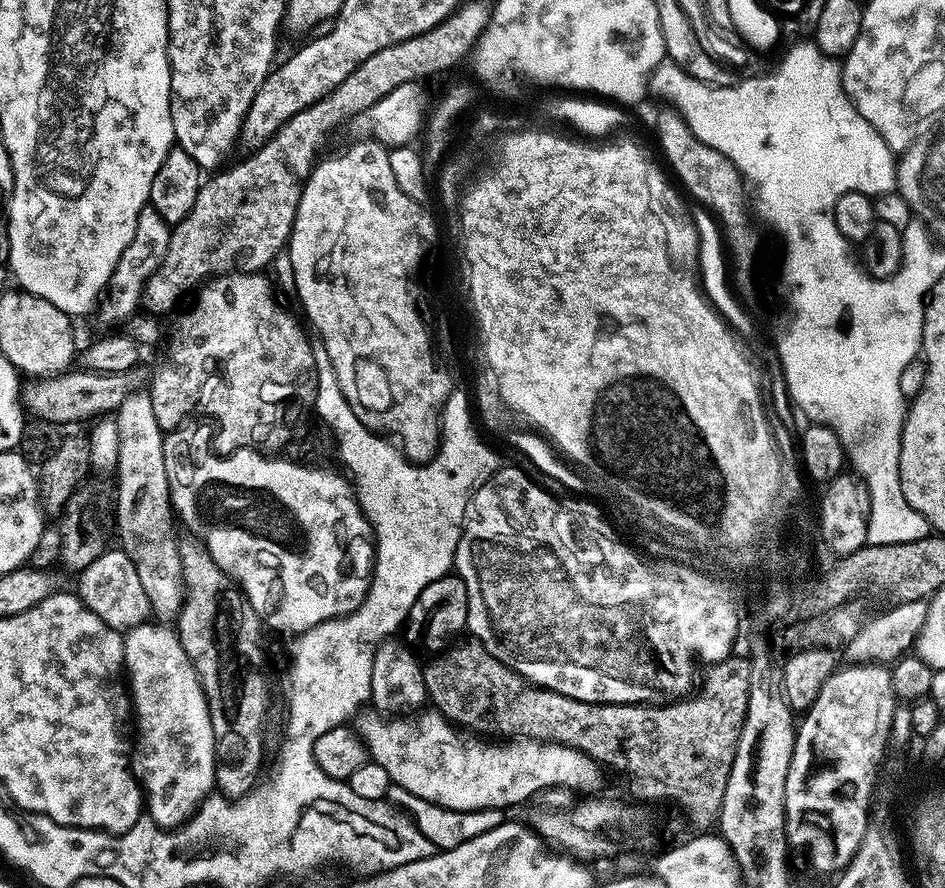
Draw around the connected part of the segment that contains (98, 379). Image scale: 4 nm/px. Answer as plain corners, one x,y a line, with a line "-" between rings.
76,371
25,379
22,384
22,404
27,415
37,421
45,420
57,426
104,418
115,413
116,408
122,404
122,398
126,398
126,394
134,388
131,380
133,377
127,372

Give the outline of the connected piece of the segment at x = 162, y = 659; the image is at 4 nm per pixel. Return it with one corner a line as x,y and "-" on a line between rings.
145,622
126,632
122,668
130,685
130,704
134,709
132,772
141,786
147,815
160,828
175,830
196,815
197,809
216,788
216,743
206,694
186,650
182,650
175,627
164,622

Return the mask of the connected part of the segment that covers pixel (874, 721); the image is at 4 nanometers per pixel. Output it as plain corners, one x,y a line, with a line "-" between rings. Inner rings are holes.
853,664
841,667
833,672
830,678
818,690
816,701
803,713
804,721
799,721
796,729
796,741
790,758
790,770
786,774
786,798
784,808
796,808
800,800
792,800
796,792
872,792
872,785
877,776
877,769
883,763
888,749
891,719
898,705
898,697
894,694
891,671
882,664
-
810,748
814,750
816,760
822,764
830,764
830,772
820,774
820,784
804,784
804,772
800,772
800,762
806,764
810,760

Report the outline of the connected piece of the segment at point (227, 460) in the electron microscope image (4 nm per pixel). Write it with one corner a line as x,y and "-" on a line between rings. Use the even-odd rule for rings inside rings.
176,427
165,435
164,441
168,444
168,468
166,478
172,476
172,483
168,485
170,495
176,492
172,499
172,511
180,520
193,532
210,558
216,565
231,579
240,586
240,591
248,597
250,606
256,611
257,616
267,618
272,616
272,628
276,632
292,632
299,634
310,630
313,624
321,624
332,620
335,616
349,616
360,603
368,597
368,586
372,578
372,565
374,563
374,529
369,517
364,515
360,509
360,503
356,501
354,488
347,479
343,480
336,472
327,472
324,468
307,468
304,464
295,464
292,460
271,460
271,455
254,448
240,448
229,456
221,456
214,451
214,448
204,448
204,436
196,432
179,432
-
275,576
280,579
280,596
268,596
276,588
-
292,584
308,584
308,604
312,609
308,612
308,620
292,620

